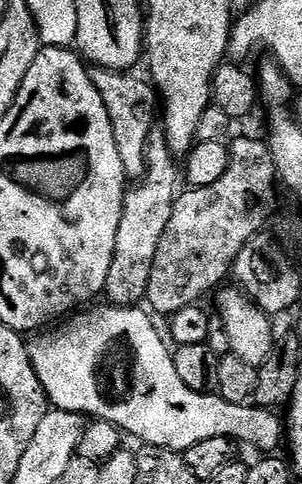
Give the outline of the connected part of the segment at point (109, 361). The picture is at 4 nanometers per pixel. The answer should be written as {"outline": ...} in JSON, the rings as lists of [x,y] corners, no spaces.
{"outline":[[[102,306],[80,310],[66,321],[42,333],[32,334],[26,340],[29,361],[52,408],[113,423],[128,436],[136,435],[140,444],[149,447],[168,447],[171,451],[182,453],[200,441],[209,441],[209,437],[225,437],[240,444],[248,443],[249,446],[256,447],[259,453],[278,452],[275,450],[278,449],[279,442],[282,444],[285,439],[285,423],[280,416],[279,419],[275,416],[278,414],[274,410],[230,403],[217,393],[189,389],[189,385],[185,385],[185,381],[177,377],[173,351],[168,340],[159,336],[154,323],[156,320],[146,310]]]}

